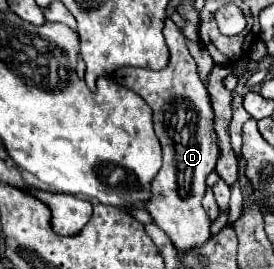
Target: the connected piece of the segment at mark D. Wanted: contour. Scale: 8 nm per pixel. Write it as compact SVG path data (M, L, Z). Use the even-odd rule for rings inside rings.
M167 18L163 36L169 48L169 64L163 70L147 70L125 66L115 70L111 78L131 90L135 90L153 110L155 134L163 148L163 166L159 174L151 182L151 196L143 202L143 208L151 214L153 222L167 232L173 244L185 252L191 248L199 248L211 236L211 220L201 208L201 198L205 194L205 178L215 170L215 162L219 158L219 144L215 142L213 130L213 110L209 104L209 92L197 74L197 64L187 50L187 40L177 28L177 24ZM179 100L181 100L181 116L179 116ZM165 106L175 112L171 120L165 114Z

